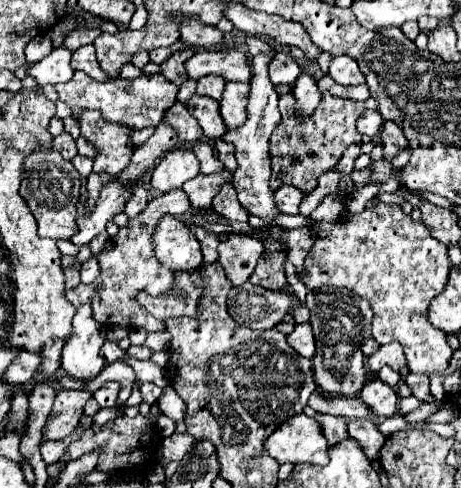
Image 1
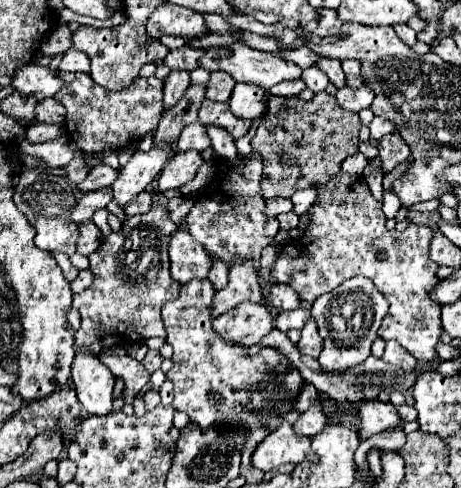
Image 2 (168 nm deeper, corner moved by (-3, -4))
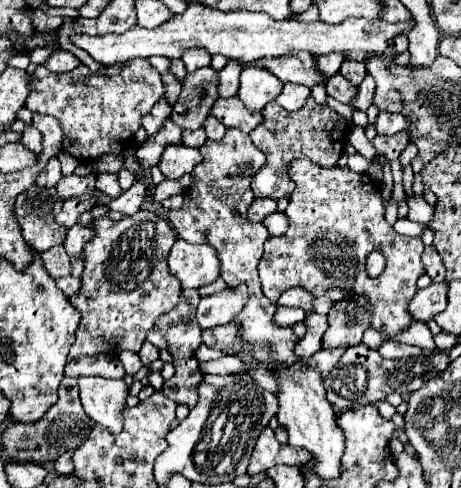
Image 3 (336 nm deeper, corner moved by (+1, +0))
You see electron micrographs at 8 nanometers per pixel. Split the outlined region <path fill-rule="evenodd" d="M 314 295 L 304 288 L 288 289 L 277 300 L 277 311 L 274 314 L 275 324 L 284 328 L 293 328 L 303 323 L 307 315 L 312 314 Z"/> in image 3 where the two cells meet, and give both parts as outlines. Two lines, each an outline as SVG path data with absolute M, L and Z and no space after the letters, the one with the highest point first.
M304 288L288 289L282 293L282 296L277 300L277 306L297 307L304 311L305 315L310 315L314 312L312 303L314 295L307 293Z
M277 306L276 314L274 314L275 324L284 328L293 328L294 325L303 323L307 317L304 311L297 307Z

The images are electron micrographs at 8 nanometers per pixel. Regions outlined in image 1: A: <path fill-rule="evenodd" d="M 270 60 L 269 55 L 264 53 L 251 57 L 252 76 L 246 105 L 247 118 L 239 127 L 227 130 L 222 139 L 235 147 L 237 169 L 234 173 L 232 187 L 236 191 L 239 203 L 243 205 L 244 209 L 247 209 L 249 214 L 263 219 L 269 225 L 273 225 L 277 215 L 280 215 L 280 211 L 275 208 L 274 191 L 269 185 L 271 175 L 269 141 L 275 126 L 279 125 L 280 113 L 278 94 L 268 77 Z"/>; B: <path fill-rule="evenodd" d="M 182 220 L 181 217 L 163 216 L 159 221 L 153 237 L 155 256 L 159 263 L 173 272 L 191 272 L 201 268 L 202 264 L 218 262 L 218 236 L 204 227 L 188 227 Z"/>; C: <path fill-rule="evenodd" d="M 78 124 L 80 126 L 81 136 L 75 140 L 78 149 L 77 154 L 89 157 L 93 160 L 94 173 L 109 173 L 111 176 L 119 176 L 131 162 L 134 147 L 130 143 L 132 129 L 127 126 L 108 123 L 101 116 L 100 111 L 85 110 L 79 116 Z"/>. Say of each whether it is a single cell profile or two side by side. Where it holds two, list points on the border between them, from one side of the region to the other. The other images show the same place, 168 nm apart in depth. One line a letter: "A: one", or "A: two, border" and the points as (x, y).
A: one
B: two, border (191, 227), (190, 231), (198, 241), (204, 263)
C: two, border (81, 136), (95, 147), (97, 153), (93, 160)

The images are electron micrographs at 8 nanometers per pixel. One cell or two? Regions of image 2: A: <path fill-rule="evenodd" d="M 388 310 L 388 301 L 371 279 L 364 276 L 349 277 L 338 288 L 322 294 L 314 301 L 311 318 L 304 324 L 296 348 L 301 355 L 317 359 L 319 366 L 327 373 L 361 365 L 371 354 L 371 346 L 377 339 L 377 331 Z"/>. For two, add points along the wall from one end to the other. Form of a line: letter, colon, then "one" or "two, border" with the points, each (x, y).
A: two, border (311, 318), (322, 341), (318, 359)

